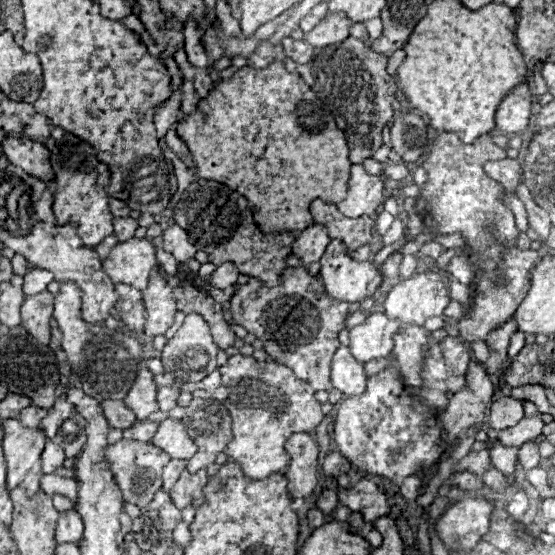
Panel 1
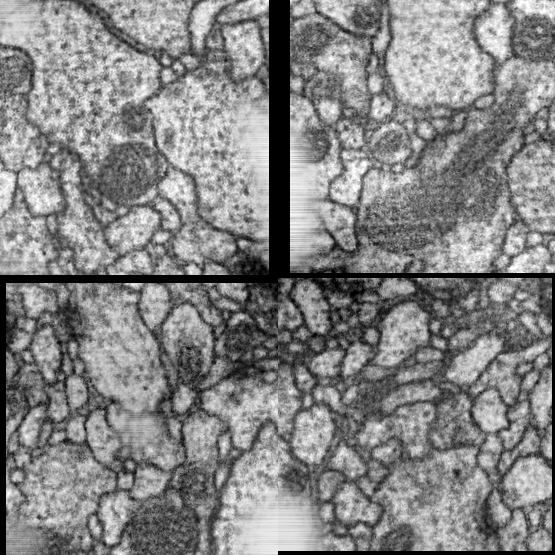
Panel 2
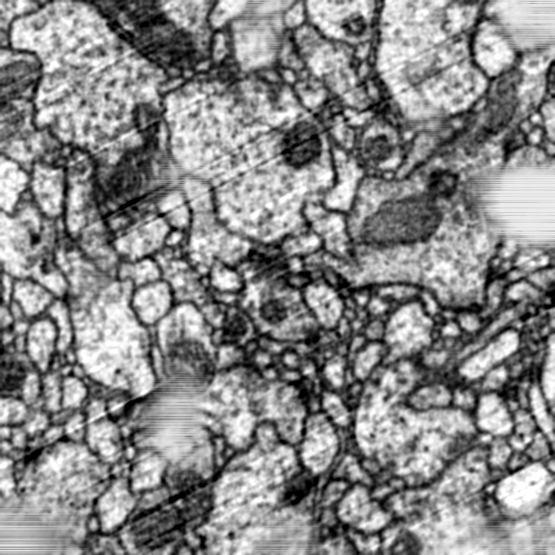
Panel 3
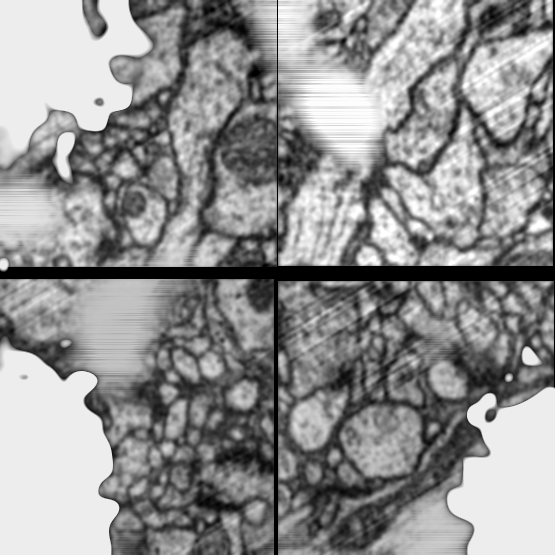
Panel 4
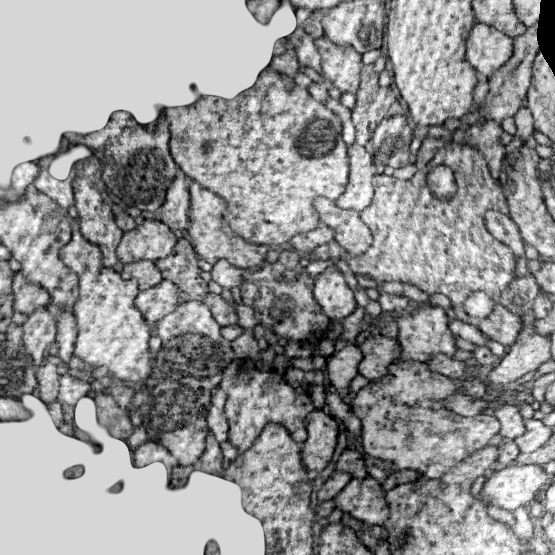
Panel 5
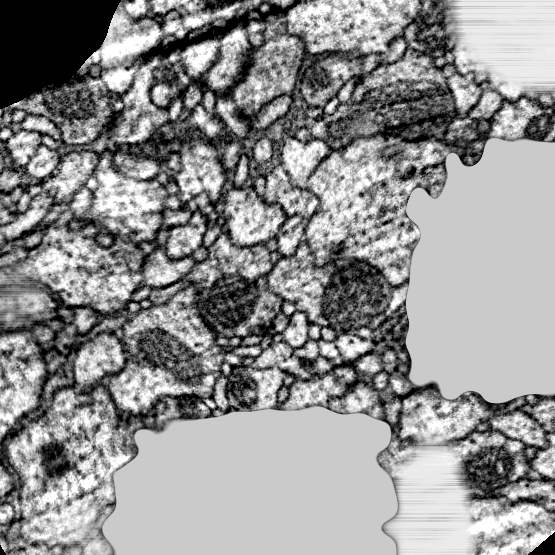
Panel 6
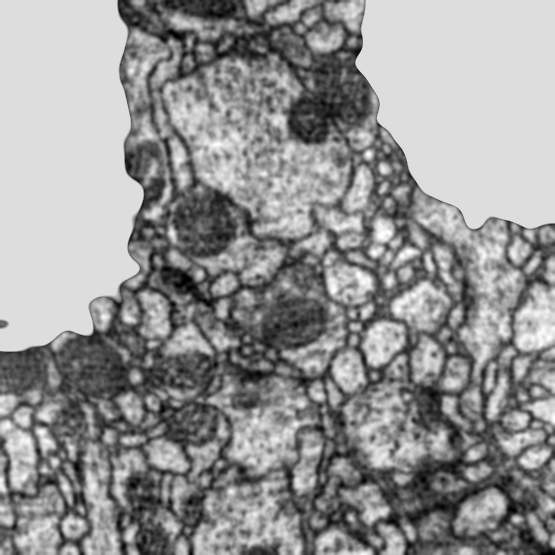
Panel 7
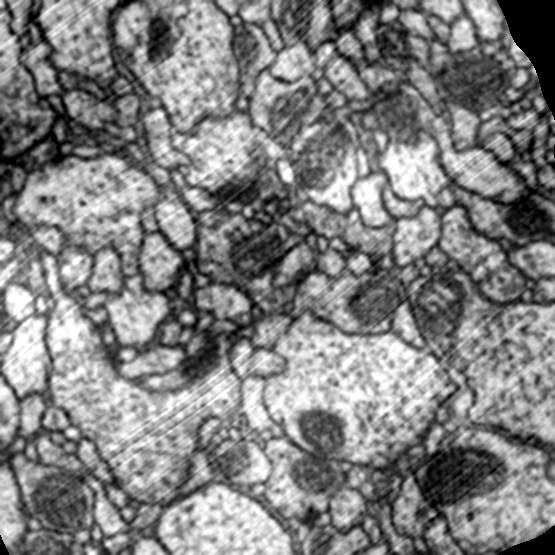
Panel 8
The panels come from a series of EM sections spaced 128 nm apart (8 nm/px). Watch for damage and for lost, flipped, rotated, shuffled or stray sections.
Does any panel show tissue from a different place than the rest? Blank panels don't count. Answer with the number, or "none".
4

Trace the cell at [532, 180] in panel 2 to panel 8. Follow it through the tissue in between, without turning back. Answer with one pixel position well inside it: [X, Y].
[53, 455]

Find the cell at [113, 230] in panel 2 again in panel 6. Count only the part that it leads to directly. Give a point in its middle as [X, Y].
[362, 408]

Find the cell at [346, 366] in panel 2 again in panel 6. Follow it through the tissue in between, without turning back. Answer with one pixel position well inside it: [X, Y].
[183, 239]

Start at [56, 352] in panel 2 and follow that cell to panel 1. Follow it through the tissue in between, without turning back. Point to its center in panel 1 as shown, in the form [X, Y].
[37, 310]

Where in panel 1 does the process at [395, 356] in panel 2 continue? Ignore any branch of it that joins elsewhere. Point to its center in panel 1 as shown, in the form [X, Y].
[427, 294]

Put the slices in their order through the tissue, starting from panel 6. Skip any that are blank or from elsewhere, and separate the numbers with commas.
6, 1, 7, 8, 5, 3, 2

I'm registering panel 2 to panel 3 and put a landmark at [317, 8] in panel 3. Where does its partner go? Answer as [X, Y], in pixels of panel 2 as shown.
[329, 3]

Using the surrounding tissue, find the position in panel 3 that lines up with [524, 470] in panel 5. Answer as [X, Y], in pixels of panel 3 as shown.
[523, 474]

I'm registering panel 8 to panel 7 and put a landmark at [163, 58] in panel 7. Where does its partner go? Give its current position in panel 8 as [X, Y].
[465, 407]

